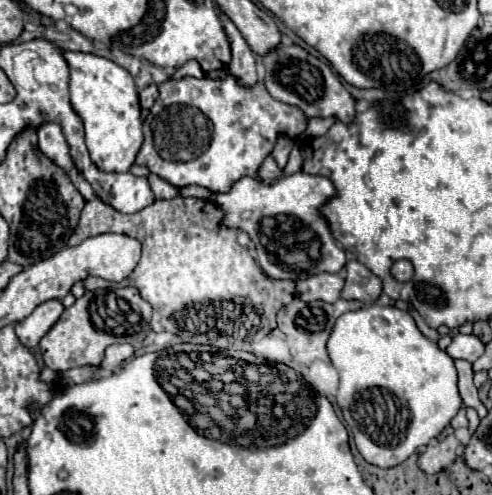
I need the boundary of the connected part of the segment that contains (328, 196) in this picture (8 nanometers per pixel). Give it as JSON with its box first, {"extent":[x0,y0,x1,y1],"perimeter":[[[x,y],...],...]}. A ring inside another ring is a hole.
{"extent":[213,173,345,279],"perimeter":[[[293,173],[267,185],[245,177],[233,183],[229,193],[215,193],[213,201],[227,217],[227,227],[237,227],[249,233],[257,247],[257,261],[265,275],[273,279],[303,279],[321,271],[339,273],[345,265],[345,251],[337,247],[329,223],[321,217],[321,207],[337,195],[335,185],[321,175]]]}

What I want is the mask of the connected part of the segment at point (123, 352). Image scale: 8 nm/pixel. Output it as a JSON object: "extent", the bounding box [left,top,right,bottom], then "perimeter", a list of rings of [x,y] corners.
{"extent":[101,345,135,371],"perimeter":[[[109,345],[105,351],[105,359],[101,363],[103,371],[115,371],[121,363],[125,363],[127,359],[131,359],[135,355],[133,345]]]}

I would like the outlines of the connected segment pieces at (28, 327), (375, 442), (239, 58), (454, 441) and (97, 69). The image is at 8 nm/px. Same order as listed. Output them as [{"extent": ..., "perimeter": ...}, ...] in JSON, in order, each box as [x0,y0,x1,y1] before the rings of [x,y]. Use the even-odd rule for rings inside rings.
[{"extent":[15,299,65,347],"perimeter":[[[51,299],[41,303],[29,317],[15,323],[15,333],[21,343],[25,343],[27,347],[37,347],[41,337],[59,321],[63,309],[65,307],[59,299]]]},{"extent":[327,305,463,469],"perimeter":[[[369,305],[357,311],[349,311],[337,319],[333,335],[327,343],[327,351],[333,367],[341,375],[337,403],[347,425],[353,431],[359,453],[371,465],[377,465],[381,469],[397,467],[419,447],[425,447],[431,439],[439,437],[463,407],[453,359],[447,355],[447,351],[439,349],[435,341],[429,341],[419,331],[415,319],[407,311],[383,305]]]},{"extent":[219,13,257,85],"perimeter":[[[223,13],[219,17],[221,17],[223,25],[225,25],[225,31],[227,31],[227,37],[229,37],[229,43],[231,43],[231,55],[233,55],[233,59],[229,63],[229,71],[239,79],[239,83],[253,85],[257,81],[255,55],[249,49],[249,45],[243,39],[243,35],[237,31],[237,27]]]},{"extent":[419,435,461,473],"perimeter":[[[449,435],[447,439],[439,441],[437,445],[429,445],[419,457],[421,471],[439,473],[439,471],[447,469],[449,465],[455,463],[459,449],[461,449],[461,441],[455,435]]]},{"extent":[63,53,143,173],"perimeter":[[[63,53],[71,69],[71,105],[85,123],[85,143],[93,163],[107,173],[125,173],[143,145],[141,105],[135,81],[127,69],[91,53]]]}]

